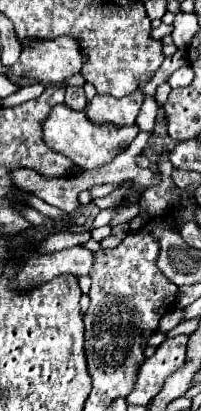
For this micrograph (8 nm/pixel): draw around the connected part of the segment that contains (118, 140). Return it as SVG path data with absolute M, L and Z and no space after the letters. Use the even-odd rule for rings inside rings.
M58 105L44 121L42 131L44 131L44 143L50 149L66 155L78 167L94 169L102 167L104 163L110 163L122 149L126 149L130 141L134 141L134 137L138 135L140 127L138 125L114 127L114 123L90 123L84 111L72 111L66 105Z

